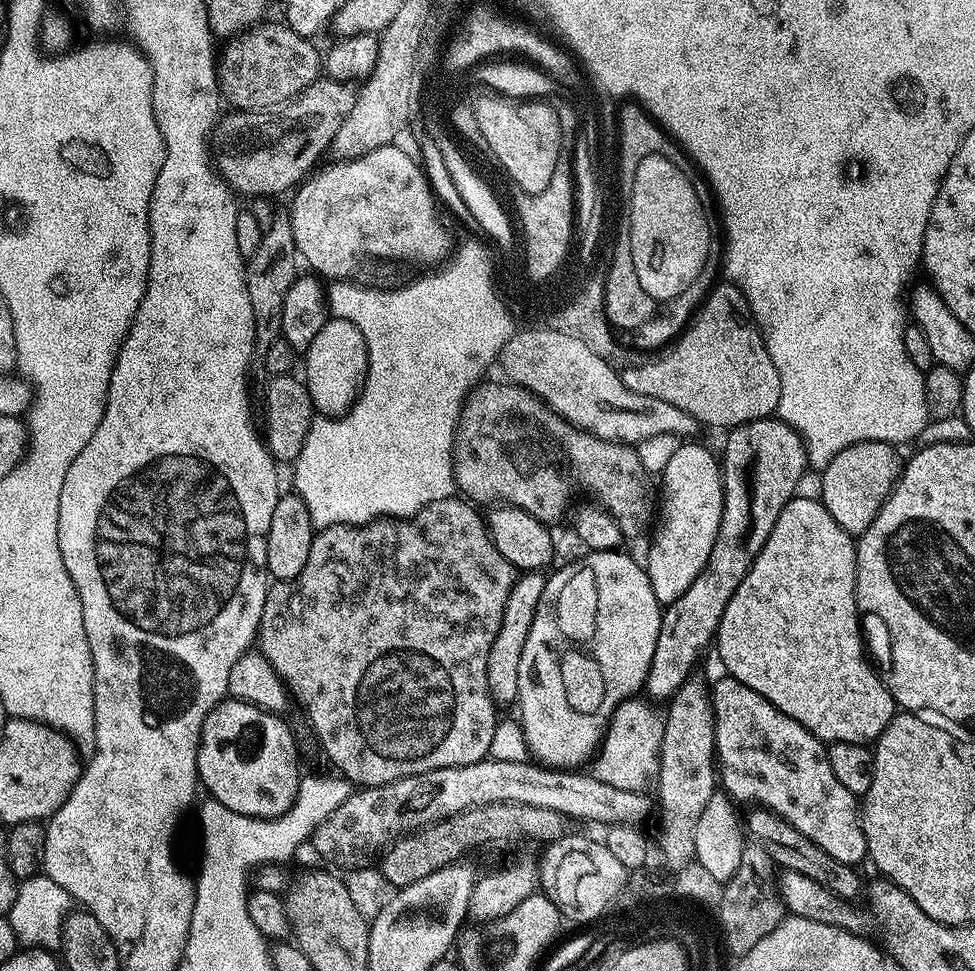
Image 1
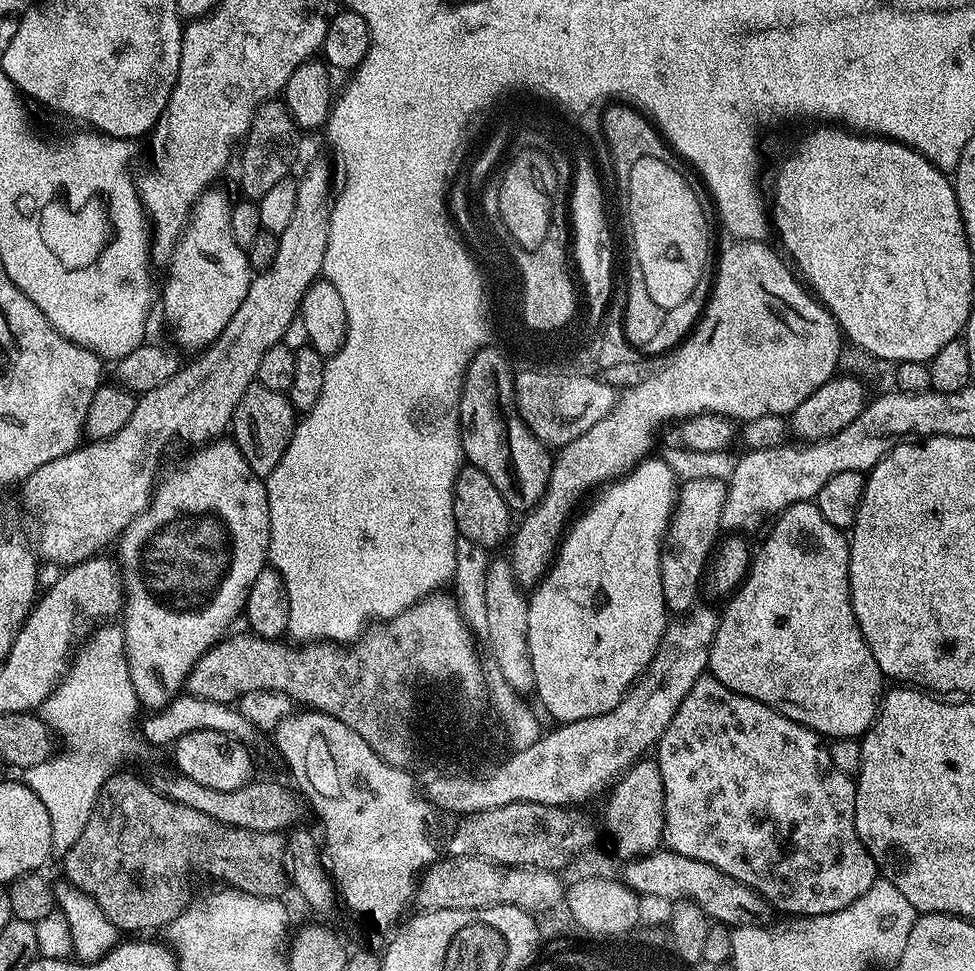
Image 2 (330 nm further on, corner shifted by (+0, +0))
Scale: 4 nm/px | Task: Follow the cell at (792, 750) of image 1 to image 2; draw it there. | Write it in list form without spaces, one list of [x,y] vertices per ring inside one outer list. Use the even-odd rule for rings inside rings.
[[[705,674],[690,686],[690,694],[682,698],[682,706],[678,706],[678,714],[670,718],[670,726],[662,734],[659,744],[654,749],[654,759],[660,766],[662,786],[664,787],[664,838],[667,851],[677,852],[686,858],[694,858],[698,862],[710,862],[722,874],[730,874],[738,882],[750,886],[759,896],[764,897],[777,913],[789,912],[789,917],[821,916],[842,910],[850,906],[878,878],[874,858],[866,850],[866,846],[858,838],[858,830],[854,822],[856,809],[856,786],[853,777],[842,774],[834,762],[830,762],[828,744],[814,730],[778,714],[770,706],[758,702],[754,698],[746,698],[718,682],[711,674]]]

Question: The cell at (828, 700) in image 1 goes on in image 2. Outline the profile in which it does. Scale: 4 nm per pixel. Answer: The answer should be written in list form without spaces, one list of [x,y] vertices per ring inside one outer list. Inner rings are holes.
[[[806,500],[790,505],[775,517],[772,525],[774,526],[769,530],[764,545],[758,550],[756,548],[751,557],[751,567],[748,569],[743,584],[727,601],[728,609],[719,613],[720,625],[714,634],[714,642],[708,659],[708,672],[714,678],[718,678],[718,682],[722,682],[722,686],[778,710],[778,714],[814,730],[821,738],[863,737],[864,733],[872,727],[872,723],[876,720],[876,713],[880,710],[880,702],[886,691],[886,677],[880,672],[878,662],[874,662],[874,654],[870,654],[870,646],[866,646],[864,635],[854,614],[852,591],[848,581],[849,537],[841,529],[830,526],[830,522],[826,522],[826,518],[822,518],[822,510],[818,510],[815,502]]]

